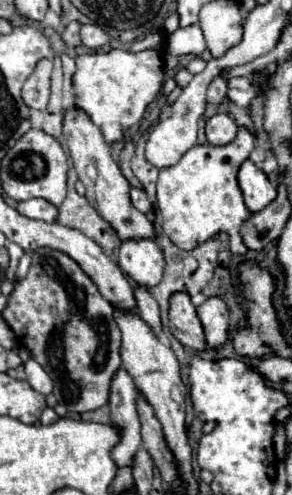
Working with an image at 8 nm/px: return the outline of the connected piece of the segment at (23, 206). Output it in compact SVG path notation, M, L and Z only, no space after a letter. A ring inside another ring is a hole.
M32 198L32 200L24 200L24 202L18 202L16 210L26 216L26 218L32 218L32 220L44 220L44 222L56 222L56 206L48 204L46 200L40 200L40 198Z

